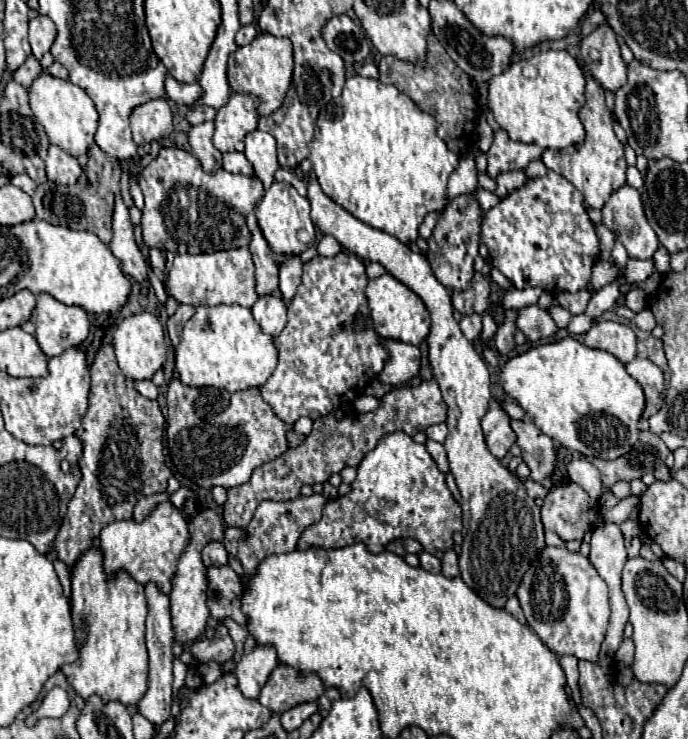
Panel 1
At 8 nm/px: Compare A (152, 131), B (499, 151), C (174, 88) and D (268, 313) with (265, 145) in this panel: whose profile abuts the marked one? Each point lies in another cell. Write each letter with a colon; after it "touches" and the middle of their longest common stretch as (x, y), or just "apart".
A: apart
B: apart
C: apart
D: apart

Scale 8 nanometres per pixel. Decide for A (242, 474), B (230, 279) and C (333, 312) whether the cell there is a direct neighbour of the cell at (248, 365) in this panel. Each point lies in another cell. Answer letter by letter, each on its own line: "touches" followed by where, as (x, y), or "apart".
A: touches (213, 387)
B: touches (225, 304)
C: touches (276, 362)

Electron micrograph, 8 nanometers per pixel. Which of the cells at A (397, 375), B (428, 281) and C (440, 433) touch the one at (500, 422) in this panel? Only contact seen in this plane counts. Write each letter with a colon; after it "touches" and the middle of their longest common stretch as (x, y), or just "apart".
A: apart
B: touches (484, 434)
C: apart

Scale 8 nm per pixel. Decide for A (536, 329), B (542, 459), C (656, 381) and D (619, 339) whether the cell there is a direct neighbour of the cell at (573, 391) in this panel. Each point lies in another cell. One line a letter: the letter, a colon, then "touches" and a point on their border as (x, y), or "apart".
A: touches (541, 343)
B: touches (541, 431)
C: touches (639, 386)
D: touches (602, 350)

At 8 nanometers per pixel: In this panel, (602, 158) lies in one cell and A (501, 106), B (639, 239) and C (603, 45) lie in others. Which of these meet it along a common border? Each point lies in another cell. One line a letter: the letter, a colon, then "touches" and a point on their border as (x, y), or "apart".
A: touches (579, 118)
B: touches (611, 195)
C: touches (595, 80)

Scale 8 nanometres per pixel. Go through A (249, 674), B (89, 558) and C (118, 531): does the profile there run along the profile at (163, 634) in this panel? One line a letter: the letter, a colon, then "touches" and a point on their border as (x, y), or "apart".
A: apart
B: touches (145, 646)
C: touches (156, 584)

